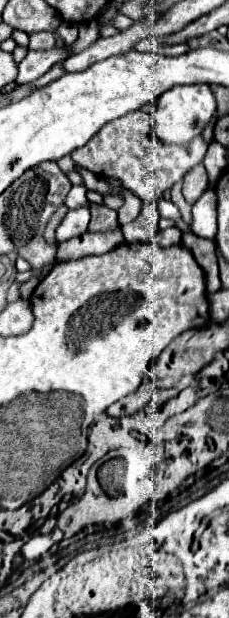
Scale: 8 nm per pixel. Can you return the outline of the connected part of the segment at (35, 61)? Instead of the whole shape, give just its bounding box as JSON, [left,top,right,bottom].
[17,47,69,85]

